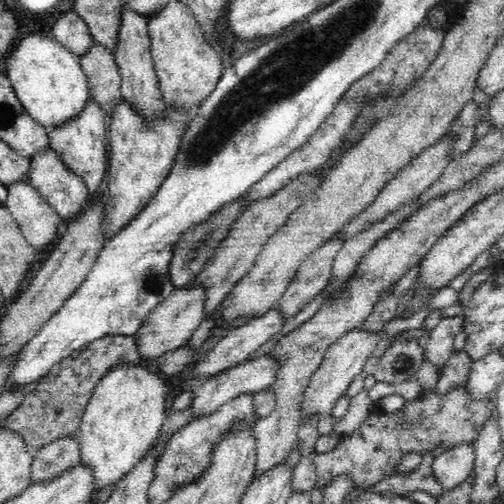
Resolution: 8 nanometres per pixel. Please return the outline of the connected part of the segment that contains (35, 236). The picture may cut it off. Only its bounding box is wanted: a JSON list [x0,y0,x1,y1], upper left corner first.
[7,182,63,252]

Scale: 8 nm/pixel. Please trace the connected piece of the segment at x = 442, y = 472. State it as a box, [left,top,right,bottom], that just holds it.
[431,443,475,491]

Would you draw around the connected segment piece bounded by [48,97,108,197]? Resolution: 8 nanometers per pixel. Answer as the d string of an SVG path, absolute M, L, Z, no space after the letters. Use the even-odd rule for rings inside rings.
M91 97L83 108L84 112L68 120L66 124L60 124L58 128L48 130L50 148L58 153L62 162L72 173L78 175L86 185L89 193L97 196L97 189L104 184L106 172L106 149L108 148L108 135L106 133L105 115L101 106Z

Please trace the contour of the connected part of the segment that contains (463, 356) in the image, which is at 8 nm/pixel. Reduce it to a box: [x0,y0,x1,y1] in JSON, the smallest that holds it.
[435,350,473,395]

